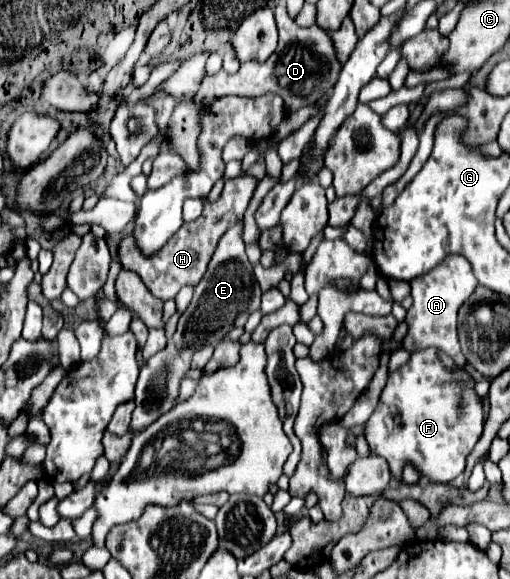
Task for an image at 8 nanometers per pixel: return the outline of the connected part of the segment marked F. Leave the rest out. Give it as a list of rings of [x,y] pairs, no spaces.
[[[434,348],[414,352],[404,366],[400,366],[396,372],[388,376],[386,388],[380,396],[378,412],[374,412],[372,420],[366,424],[366,440],[374,454],[388,460],[394,480],[402,478],[406,462],[412,462],[420,470],[420,474],[426,476],[428,480],[442,484],[452,482],[458,474],[462,474],[462,470],[466,470],[466,458],[480,440],[484,428],[482,404],[472,386],[474,380],[464,370],[458,372],[446,370],[444,364],[438,360],[438,350]]]

